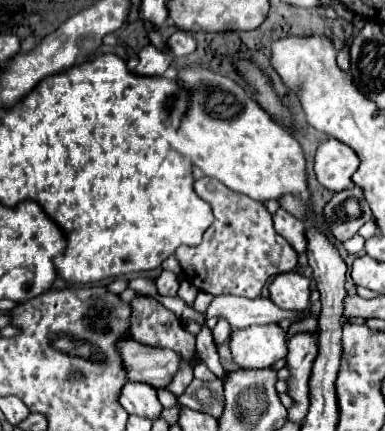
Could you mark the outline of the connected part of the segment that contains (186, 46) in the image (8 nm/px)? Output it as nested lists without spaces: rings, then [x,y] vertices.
[[[176,30],[170,38],[168,38],[168,44],[174,52],[174,56],[186,56],[186,54],[192,54],[196,50],[196,40],[188,34],[188,32],[182,32],[182,30]]]

